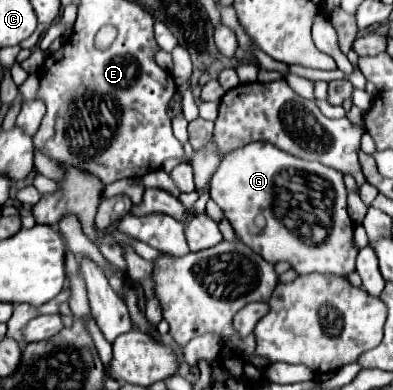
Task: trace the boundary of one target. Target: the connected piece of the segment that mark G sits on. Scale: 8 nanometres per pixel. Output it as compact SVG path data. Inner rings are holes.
M250 142L230 154L226 154L210 180L210 198L222 208L224 216L232 222L238 238L250 246L256 254L260 254L266 262L278 264L288 262L296 274L334 274L346 278L356 270L356 254L358 248L354 244L354 222L348 216L346 206L346 188L342 180L342 172L326 168L318 162L298 160L296 156L288 156L280 148L268 142ZM286 220L296 222L296 226L286 224ZM306 220L316 220L326 230L326 240L322 244L312 244L300 234L300 224Z

